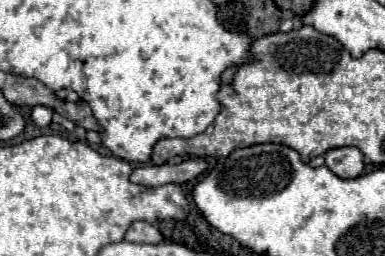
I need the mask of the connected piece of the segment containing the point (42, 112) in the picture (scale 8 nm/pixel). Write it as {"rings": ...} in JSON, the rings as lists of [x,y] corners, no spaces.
{"rings":[[[35,106],[31,110],[31,120],[38,125],[38,127],[46,127],[52,122],[53,110],[44,106]]]}

